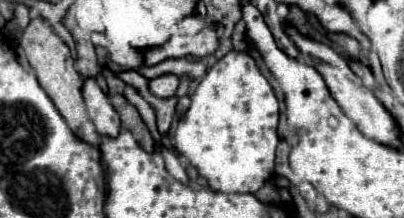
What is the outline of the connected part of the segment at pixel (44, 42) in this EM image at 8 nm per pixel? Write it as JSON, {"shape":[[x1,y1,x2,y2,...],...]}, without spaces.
{"shape":[[38,17,38,19,32,19,30,25,24,29,20,45,26,51,26,59,28,59,30,67,34,69,42,89,48,93,48,97,52,99,56,109,62,113,62,117,66,119,72,133,80,141,98,147,100,135,98,135,94,123,90,123,90,117,88,117,88,111,86,111,86,105,82,99,82,77,74,69,74,59,70,57,70,49,64,45,64,41,50,29,50,25,44,19]]}

